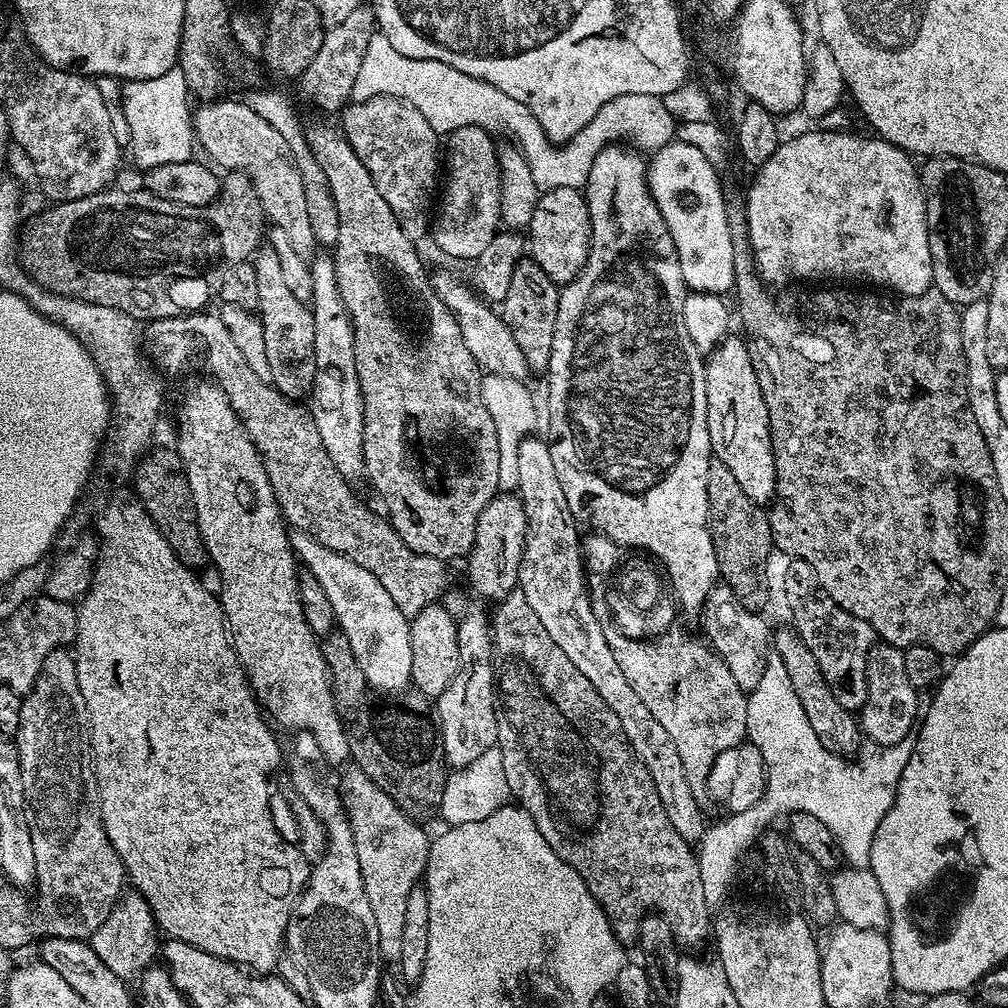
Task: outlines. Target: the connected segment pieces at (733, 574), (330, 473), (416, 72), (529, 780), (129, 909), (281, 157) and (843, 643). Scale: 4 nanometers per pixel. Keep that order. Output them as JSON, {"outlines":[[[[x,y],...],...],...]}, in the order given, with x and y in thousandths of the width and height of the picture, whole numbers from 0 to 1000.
{"outlines":[[[[707,455],[702,462],[702,524],[706,527],[708,550],[712,558],[713,574],[722,580],[736,601],[754,605],[762,595],[762,579],[758,576],[758,563],[762,560],[762,547],[767,547],[766,523],[762,508],[744,494],[716,457]]],[[[202,308],[169,312],[146,326],[145,349],[148,354],[152,353],[150,356],[160,370],[182,367],[183,345],[202,345],[205,372],[222,388],[258,447],[278,507],[283,517],[291,525],[295,524],[295,529],[309,532],[327,546],[367,565],[403,612],[413,611],[438,590],[434,557],[407,546],[384,515],[373,516],[372,510],[349,489],[350,481],[335,470],[327,450],[323,450],[323,442],[319,442],[319,435],[305,404],[278,392],[267,378],[255,373],[248,375],[248,359],[240,355],[232,335],[228,335],[228,327],[220,323],[217,313],[205,313]]],[[[373,34],[369,37],[367,71],[368,67],[368,94],[390,95],[395,99],[402,99],[403,102],[409,103],[417,110],[419,117],[423,117],[423,121],[427,121],[427,125],[434,133],[447,133],[458,125],[474,125],[489,133],[497,131],[500,137],[507,137],[514,141],[514,146],[520,152],[522,161],[526,165],[526,173],[530,173],[530,181],[538,188],[550,186],[578,188],[583,182],[585,167],[589,165],[593,153],[605,143],[619,140],[628,148],[648,153],[671,139],[673,121],[700,121],[705,120],[708,115],[706,114],[707,100],[701,90],[695,84],[693,87],[689,81],[678,83],[676,87],[661,93],[658,97],[649,93],[616,93],[613,97],[605,97],[605,101],[601,101],[601,105],[597,105],[597,109],[593,109],[593,113],[589,113],[589,117],[585,117],[585,121],[572,135],[559,140],[555,145],[550,145],[549,140],[545,139],[543,133],[538,129],[538,125],[528,120],[528,110],[522,105],[518,105],[518,101],[510,101],[510,97],[506,97],[506,93],[498,93],[498,89],[494,89],[494,85],[470,77],[466,73],[458,73],[458,69],[450,69],[450,65],[446,65],[442,62],[403,58],[399,54],[395,54],[395,50],[391,50],[391,46],[387,46],[387,42],[380,34]]],[[[516,586],[507,587],[501,595],[495,596],[491,603],[492,608],[489,606],[486,611],[486,622],[490,640],[490,655],[494,660],[496,670],[494,698],[498,703],[492,711],[494,720],[492,736],[498,748],[499,763],[511,797],[515,801],[521,802],[526,808],[526,812],[530,812],[530,819],[534,819],[534,827],[538,827],[538,831],[542,831],[542,835],[546,835],[548,846],[554,847],[554,851],[558,851],[558,855],[570,861],[572,870],[581,875],[585,887],[595,896],[596,903],[603,908],[603,913],[607,916],[607,926],[616,937],[627,938],[632,936],[635,917],[644,907],[656,909],[664,916],[673,938],[696,936],[698,928],[701,925],[703,928],[704,925],[704,903],[700,899],[700,891],[696,887],[696,867],[692,863],[691,846],[688,844],[688,838],[681,836],[677,827],[673,827],[673,823],[669,823],[669,819],[665,819],[665,812],[661,812],[661,804],[653,792],[653,784],[645,772],[645,764],[641,764],[641,760],[631,750],[631,745],[624,740],[621,728],[617,728],[617,716],[613,716],[613,708],[609,708],[605,704],[605,700],[601,700],[601,696],[597,696],[597,688],[593,688],[593,685],[589,685],[585,673],[581,673],[581,669],[577,669],[577,665],[573,665],[573,661],[569,661],[569,657],[565,657],[565,653],[562,653],[562,649],[558,649],[558,645],[550,637],[550,633],[546,633],[542,621],[538,621],[538,613],[534,613],[534,609],[530,609],[526,597],[522,597],[522,593]]],[[[135,883],[120,888],[118,895],[109,905],[109,911],[89,931],[93,946],[101,950],[101,954],[117,966],[125,974],[138,969],[143,961],[152,955],[151,947],[156,947],[155,929],[157,930],[157,918],[154,910],[151,909],[149,899],[143,894],[143,890]]],[[[220,98],[205,100],[200,107],[193,108],[191,129],[195,144],[223,170],[245,172],[252,181],[265,219],[280,228],[298,256],[309,259],[315,241],[307,219],[301,179],[288,146],[266,121],[248,109],[243,100]]],[[[783,555],[778,563],[778,595],[786,606],[786,619],[794,636],[808,649],[823,688],[835,696],[839,704],[848,707],[859,696],[859,657],[870,629],[855,613],[835,605],[812,577],[808,565],[799,556]]]]}

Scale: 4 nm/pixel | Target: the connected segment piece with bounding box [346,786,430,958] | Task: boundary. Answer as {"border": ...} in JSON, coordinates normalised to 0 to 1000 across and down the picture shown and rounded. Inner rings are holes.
{"border":[[[365,780],[362,786],[353,786],[347,792],[345,790],[343,801],[346,813],[353,815],[349,818],[350,831],[363,890],[375,917],[377,946],[381,950],[393,950],[398,942],[399,921],[403,916],[403,893],[407,883],[418,876],[425,860],[427,829],[378,782]],[[355,813],[369,813],[369,817],[356,817]]]}

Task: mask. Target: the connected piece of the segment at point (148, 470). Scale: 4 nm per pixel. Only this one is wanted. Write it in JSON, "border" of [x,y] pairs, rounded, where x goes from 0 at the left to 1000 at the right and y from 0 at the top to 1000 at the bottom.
{"border":[[[170,443],[157,444],[147,448],[134,463],[133,479],[135,478],[135,488],[139,491],[136,492],[138,499],[143,501],[153,522],[157,522],[161,534],[165,534],[169,546],[173,546],[179,557],[187,563],[198,565],[206,556],[206,547],[196,526],[196,514],[183,469],[183,460]]]}

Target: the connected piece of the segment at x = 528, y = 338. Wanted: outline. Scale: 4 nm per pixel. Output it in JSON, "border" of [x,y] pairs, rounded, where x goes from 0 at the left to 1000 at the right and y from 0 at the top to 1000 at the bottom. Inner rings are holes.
{"border":[[[527,256],[517,258],[506,276],[506,286],[498,300],[498,314],[506,325],[510,337],[518,347],[518,354],[529,370],[543,370],[546,363],[546,347],[550,347],[550,319],[554,319],[554,296],[556,286]]]}

